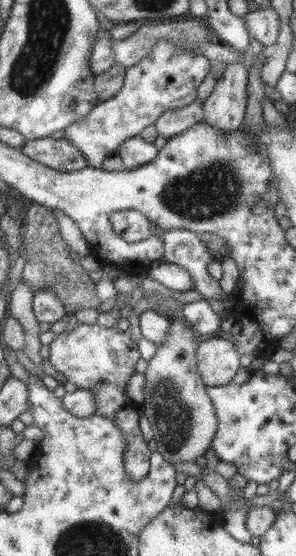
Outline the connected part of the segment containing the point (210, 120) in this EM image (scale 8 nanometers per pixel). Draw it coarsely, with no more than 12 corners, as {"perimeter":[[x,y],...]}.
{"perimeter":[[224,68],[202,104],[204,122],[226,136],[244,122],[247,70]]}

